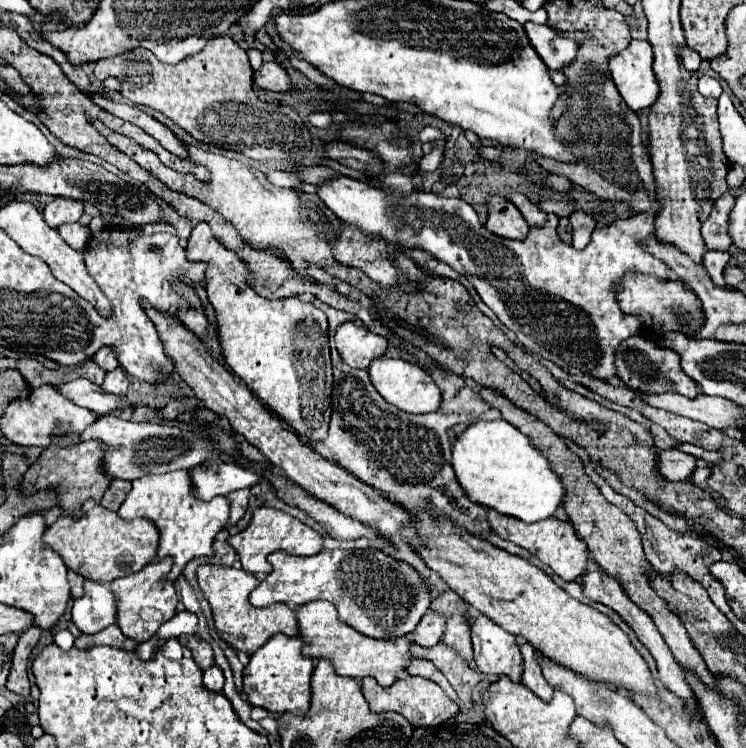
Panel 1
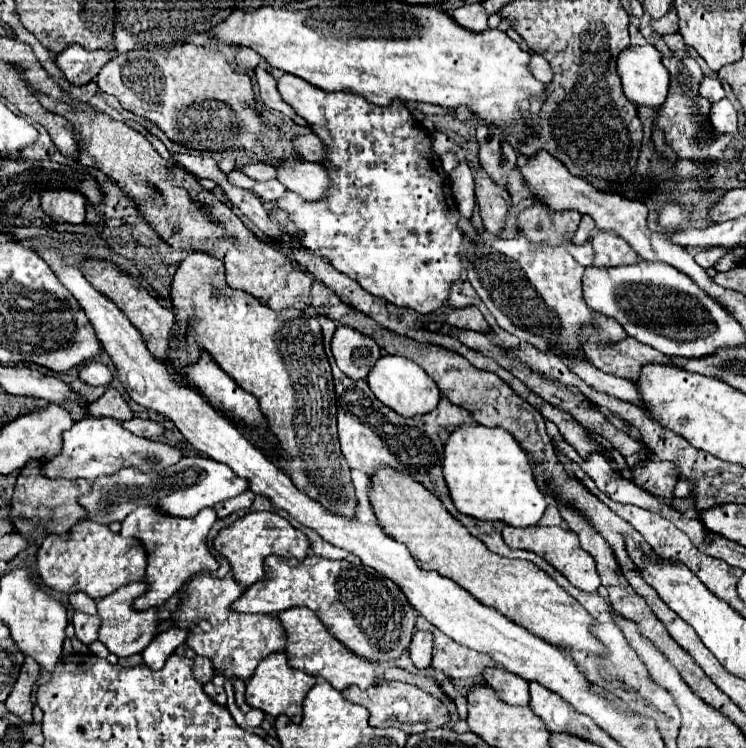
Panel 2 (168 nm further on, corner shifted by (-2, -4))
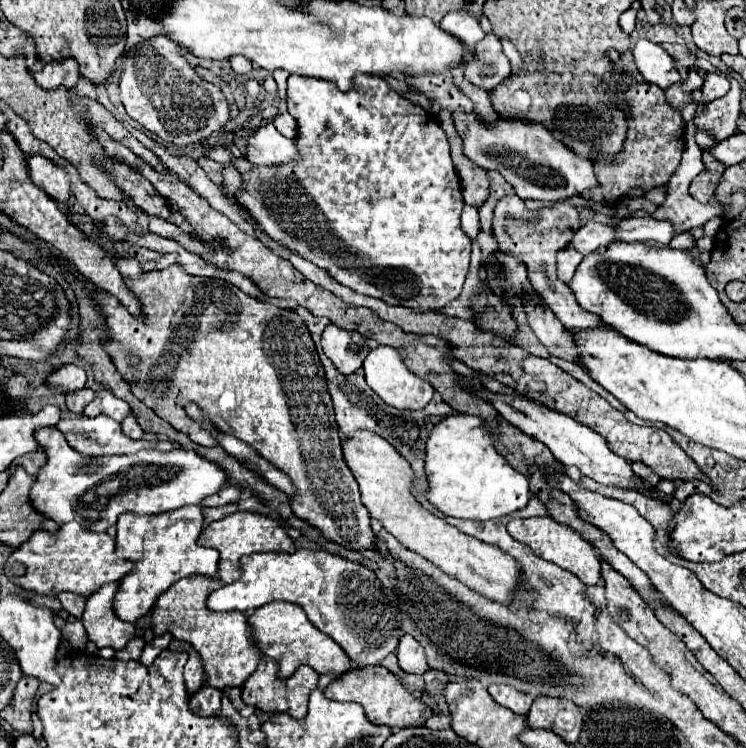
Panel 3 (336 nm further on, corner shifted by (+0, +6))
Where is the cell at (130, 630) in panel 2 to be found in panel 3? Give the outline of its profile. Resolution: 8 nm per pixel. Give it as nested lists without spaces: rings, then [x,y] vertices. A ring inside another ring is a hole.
[[[118,582],[98,588],[88,600],[82,614],[82,624],[88,634],[88,640],[98,648],[110,646],[122,650],[134,638],[134,624],[122,622],[112,610],[112,600],[118,590]]]

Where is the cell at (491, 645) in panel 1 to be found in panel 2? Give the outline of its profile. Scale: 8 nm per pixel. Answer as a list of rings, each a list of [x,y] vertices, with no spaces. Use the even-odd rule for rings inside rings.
[[[486,668],[484,670],[484,680],[508,704],[524,706],[524,704],[530,702],[528,682],[524,678],[520,678],[518,674],[512,674],[512,672],[504,670],[504,668]]]

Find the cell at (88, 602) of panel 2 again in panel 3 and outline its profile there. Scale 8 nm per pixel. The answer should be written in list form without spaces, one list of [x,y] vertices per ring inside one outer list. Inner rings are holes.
[[[62,592],[58,594],[58,600],[62,604],[62,608],[74,616],[74,618],[80,618],[82,612],[84,612],[84,604],[86,604],[86,598],[84,596],[76,596],[76,594],[70,594],[70,592]]]

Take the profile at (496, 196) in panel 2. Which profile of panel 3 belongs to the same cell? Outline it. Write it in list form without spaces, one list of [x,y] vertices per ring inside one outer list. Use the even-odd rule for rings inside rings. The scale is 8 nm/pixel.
[[[440,110],[438,116],[436,116],[438,124],[442,126],[442,130],[446,132],[448,136],[448,142],[452,146],[452,160],[454,160],[454,166],[456,166],[456,172],[460,176],[460,182],[462,182],[462,196],[464,196],[464,202],[470,204],[470,206],[476,206],[480,208],[488,194],[490,194],[490,180],[488,180],[488,172],[470,164],[470,160],[466,160],[466,156],[462,156],[462,142],[458,140],[458,134],[454,130],[454,122],[452,122],[452,116],[448,110]]]

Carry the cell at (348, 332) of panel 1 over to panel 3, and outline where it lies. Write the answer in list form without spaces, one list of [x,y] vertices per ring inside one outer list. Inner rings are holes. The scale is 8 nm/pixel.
[[[330,324],[322,332],[320,346],[324,354],[332,360],[336,370],[344,376],[360,370],[364,356],[370,352],[364,336],[360,336],[358,332],[346,332],[334,324]]]

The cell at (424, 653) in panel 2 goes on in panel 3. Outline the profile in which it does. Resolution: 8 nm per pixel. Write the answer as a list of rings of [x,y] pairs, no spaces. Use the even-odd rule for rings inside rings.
[[[408,634],[400,638],[396,656],[398,656],[398,666],[408,674],[424,674],[428,670],[424,648]]]

